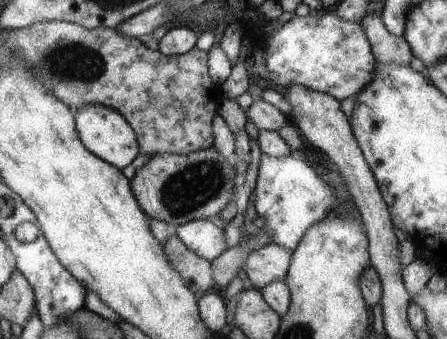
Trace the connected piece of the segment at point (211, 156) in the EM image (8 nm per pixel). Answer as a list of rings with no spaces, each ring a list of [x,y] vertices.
[[[214,147],[192,152],[188,156],[153,154],[135,172],[132,188],[143,211],[149,218],[166,222],[172,228],[196,219],[217,219],[222,208],[228,206],[234,188],[236,170]]]

